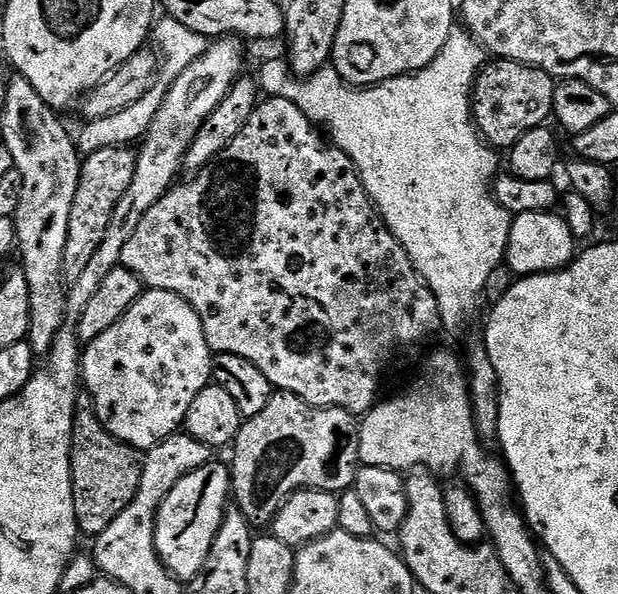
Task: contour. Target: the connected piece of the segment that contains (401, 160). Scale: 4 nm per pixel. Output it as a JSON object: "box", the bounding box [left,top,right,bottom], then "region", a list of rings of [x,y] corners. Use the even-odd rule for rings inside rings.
{"box":[257,31,513,336],"region":[[[451,31],[449,42],[445,42],[441,54],[437,54],[437,58],[433,58],[433,62],[429,62],[429,66],[425,66],[419,72],[412,72],[409,76],[398,76],[392,80],[386,80],[383,84],[352,86],[341,78],[341,74],[334,66],[322,68],[321,71],[314,72],[311,76],[300,78],[292,72],[290,64],[283,58],[267,60],[260,66],[259,72],[257,71],[259,90],[264,97],[289,98],[289,102],[293,102],[293,106],[300,108],[315,125],[322,126],[324,129],[331,128],[329,136],[335,147],[341,149],[345,154],[349,154],[349,158],[357,165],[361,178],[365,182],[365,190],[369,194],[369,198],[375,203],[381,215],[383,215],[383,220],[389,226],[391,233],[399,239],[401,246],[405,246],[409,258],[415,264],[415,269],[419,271],[419,277],[433,290],[433,294],[437,298],[437,306],[439,307],[442,331],[444,333],[446,331],[452,332],[455,336],[463,336],[470,330],[471,323],[474,322],[475,315],[479,312],[479,303],[484,303],[489,274],[493,274],[493,270],[497,270],[497,266],[504,263],[507,259],[509,232],[513,219],[511,213],[504,210],[495,201],[495,193],[493,191],[495,178],[501,172],[501,167],[499,168],[500,153],[480,136],[473,119],[475,80],[479,77],[479,72],[484,66],[485,53],[481,45],[471,36],[470,31],[459,31]]]}

